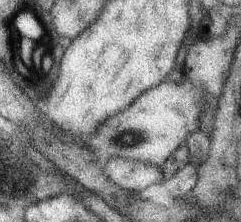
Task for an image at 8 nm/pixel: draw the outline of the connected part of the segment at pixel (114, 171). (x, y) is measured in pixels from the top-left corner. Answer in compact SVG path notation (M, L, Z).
M109 158L103 163L104 174L114 184L130 192L161 183L164 173L156 165L125 158Z

